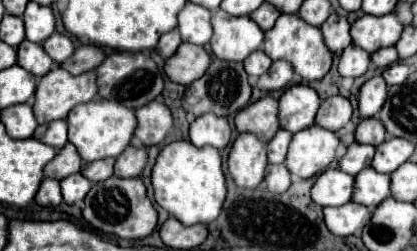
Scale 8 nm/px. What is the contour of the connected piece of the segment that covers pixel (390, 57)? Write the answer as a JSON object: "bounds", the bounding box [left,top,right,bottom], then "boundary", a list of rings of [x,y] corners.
{"bounds":[371,47,399,69],"boundary":[[[385,47],[385,49],[375,51],[375,53],[371,55],[371,61],[375,63],[375,67],[385,69],[385,67],[389,67],[389,65],[393,65],[393,63],[399,61],[399,53],[397,53],[395,47]]]}

